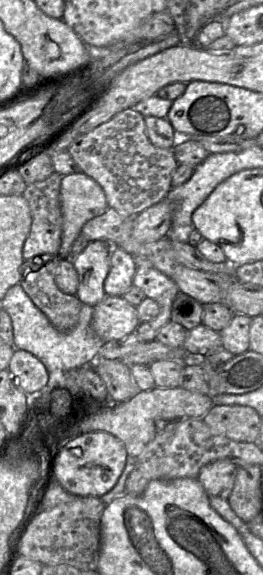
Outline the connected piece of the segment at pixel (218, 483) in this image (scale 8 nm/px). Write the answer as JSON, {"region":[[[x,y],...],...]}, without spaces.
{"region":[[[222,459],[201,467],[197,476],[208,496],[228,499],[234,486],[238,466]]]}

